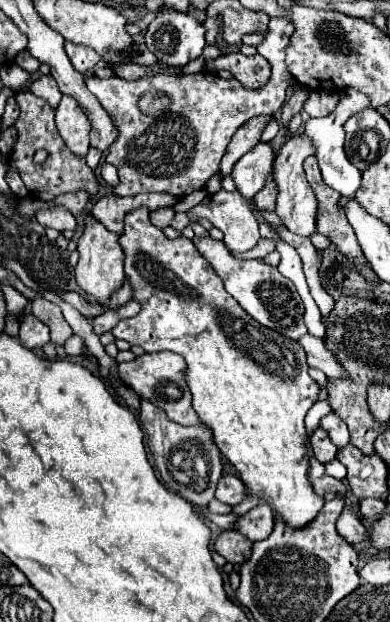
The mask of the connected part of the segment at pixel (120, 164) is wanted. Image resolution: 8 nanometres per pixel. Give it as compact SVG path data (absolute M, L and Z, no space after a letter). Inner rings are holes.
M270 18L266 40L257 46L257 52L272 64L270 80L256 90L244 88L238 80L226 80L212 72L198 72L188 76L152 76L136 82L126 82L122 78L100 80L96 76L86 78L88 90L98 98L102 108L110 114L114 126L118 128L118 138L108 148L106 162L118 168L120 184L114 188L116 196L132 196L138 192L166 192L182 198L194 190L204 188L210 176L220 172L220 158L234 132L248 122L252 116L266 114L264 110L276 112L286 98L286 88L290 86L292 74L286 68L284 48L294 28L290 20ZM158 90L170 98L166 114L148 116L138 108L138 100L150 92Z

